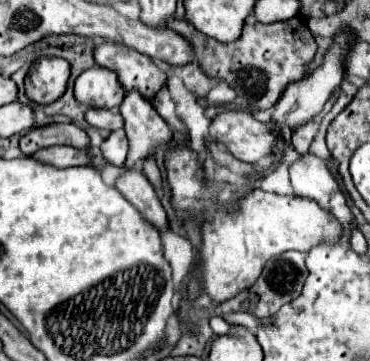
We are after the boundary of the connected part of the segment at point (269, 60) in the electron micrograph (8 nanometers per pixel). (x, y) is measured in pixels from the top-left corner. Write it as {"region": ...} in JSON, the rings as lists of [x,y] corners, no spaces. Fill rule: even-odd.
{"region":[[[172,16],[168,20],[168,26],[172,30],[184,34],[186,38],[194,40],[192,46],[196,48],[196,56],[200,56],[200,68],[206,74],[218,76],[224,82],[228,82],[234,90],[242,92],[242,94],[238,94],[240,98],[250,96],[252,106],[256,106],[258,110],[272,108],[282,98],[282,92],[290,84],[304,80],[308,76],[308,72],[310,72],[308,68],[314,62],[314,56],[318,52],[316,36],[310,32],[310,28],[302,16],[294,16],[288,22],[274,22],[274,24],[264,24],[264,22],[258,22],[254,16],[250,16],[240,40],[228,42],[228,44],[212,40],[210,36],[196,30],[184,18],[178,20]]]}

